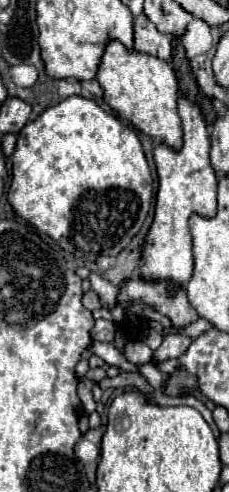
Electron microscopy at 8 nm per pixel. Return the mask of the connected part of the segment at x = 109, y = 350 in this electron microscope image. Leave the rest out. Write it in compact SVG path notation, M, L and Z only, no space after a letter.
M93 341L90 346L93 355L102 358L108 365L121 367L126 372L139 373L137 365L129 363L124 355L115 347L113 342Z

